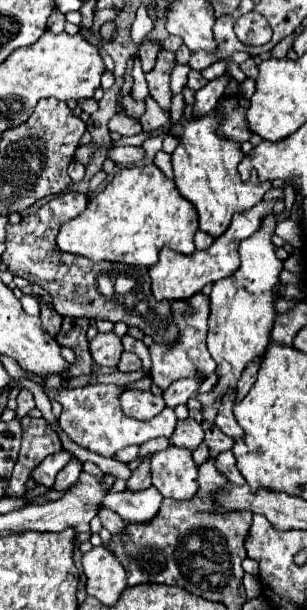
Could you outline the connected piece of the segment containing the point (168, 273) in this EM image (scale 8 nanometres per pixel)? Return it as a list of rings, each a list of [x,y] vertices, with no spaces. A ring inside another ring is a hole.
[[[262,201],[244,213],[236,213],[228,231],[224,235],[220,235],[218,239],[214,239],[214,243],[206,251],[194,251],[192,255],[182,255],[182,253],[172,251],[172,249],[162,249],[158,263],[148,269],[148,275],[152,281],[152,295],[156,297],[156,301],[190,299],[192,295],[200,293],[204,285],[214,283],[214,281],[224,279],[224,277],[230,277],[232,271],[236,271],[236,267],[240,267],[240,259],[236,257],[238,243],[242,239],[248,239],[252,233],[258,231],[262,217],[272,213],[272,203],[274,201]]]

